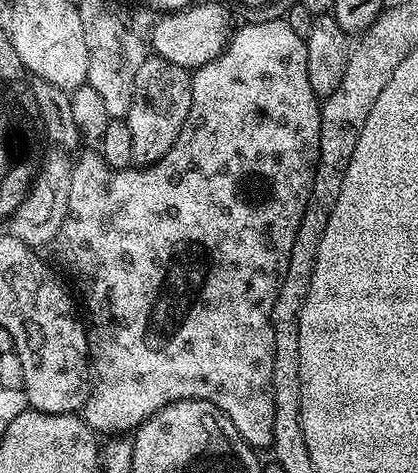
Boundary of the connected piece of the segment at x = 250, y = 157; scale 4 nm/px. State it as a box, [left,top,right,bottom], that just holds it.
[51,19,321,450]

